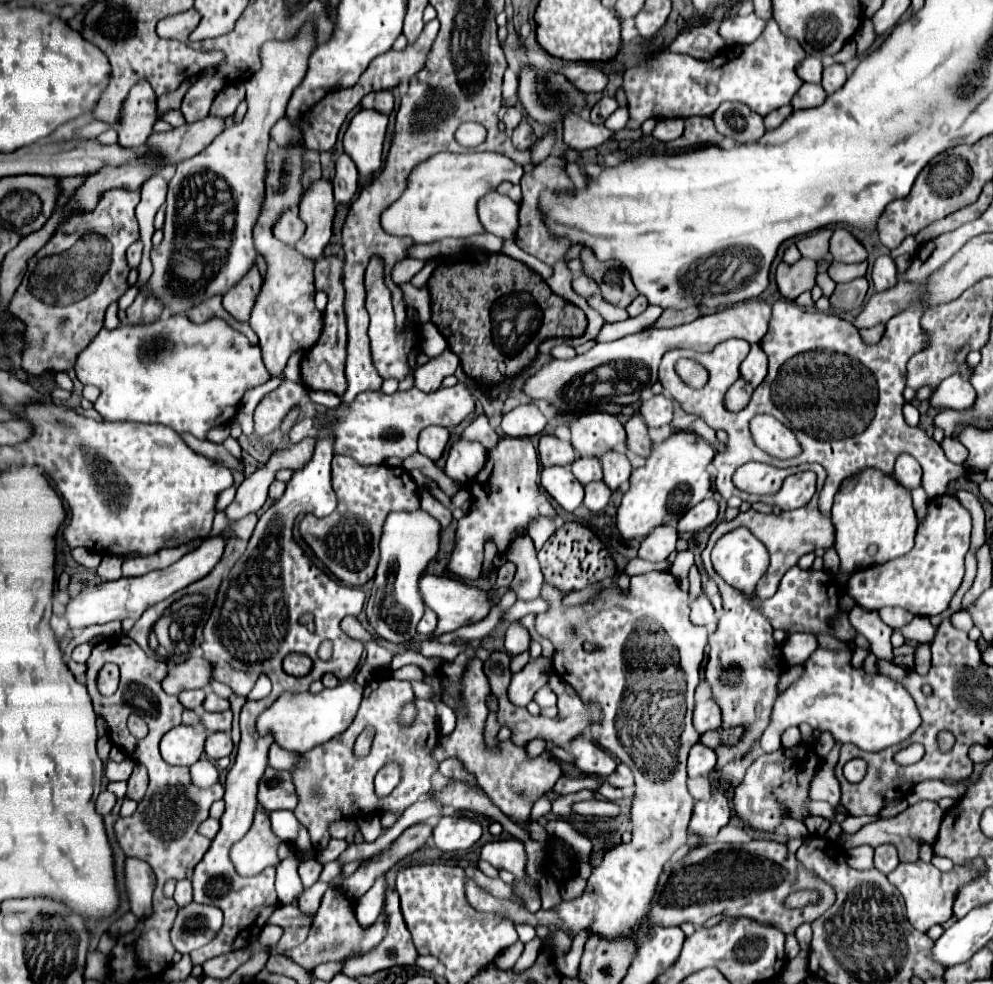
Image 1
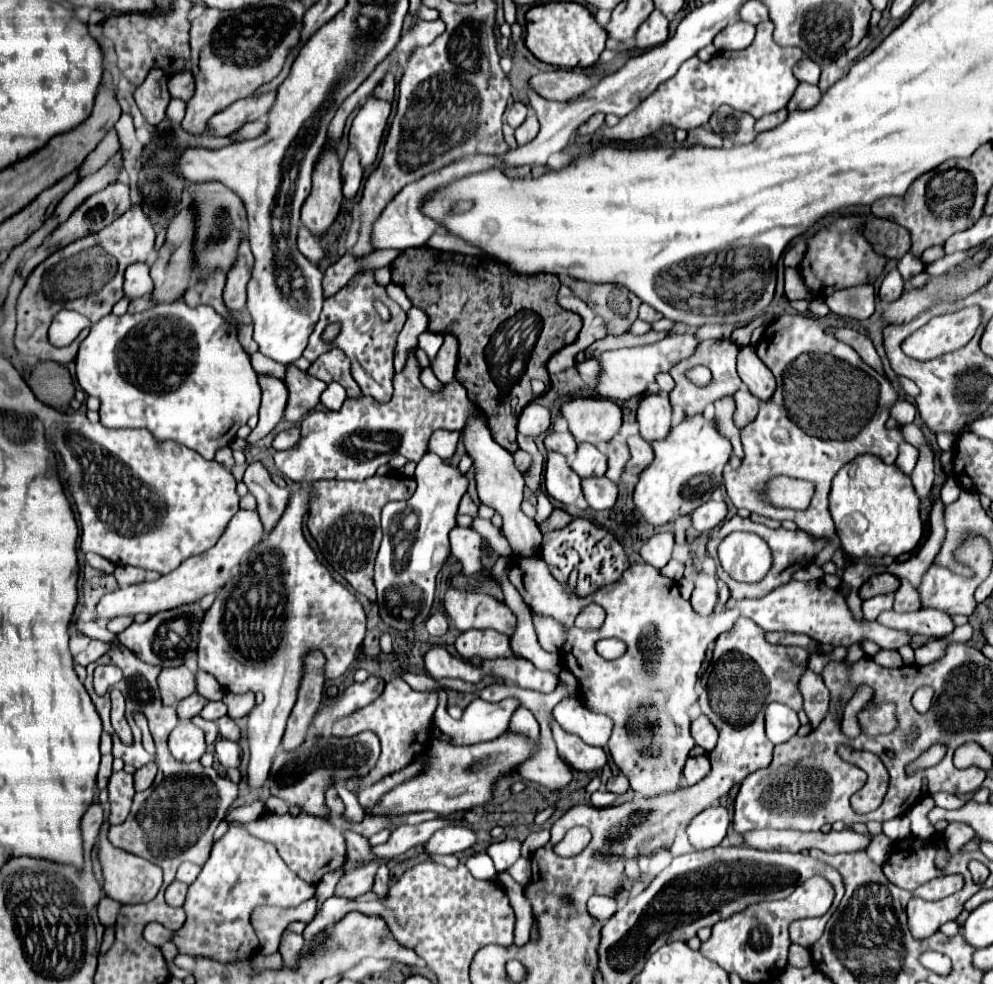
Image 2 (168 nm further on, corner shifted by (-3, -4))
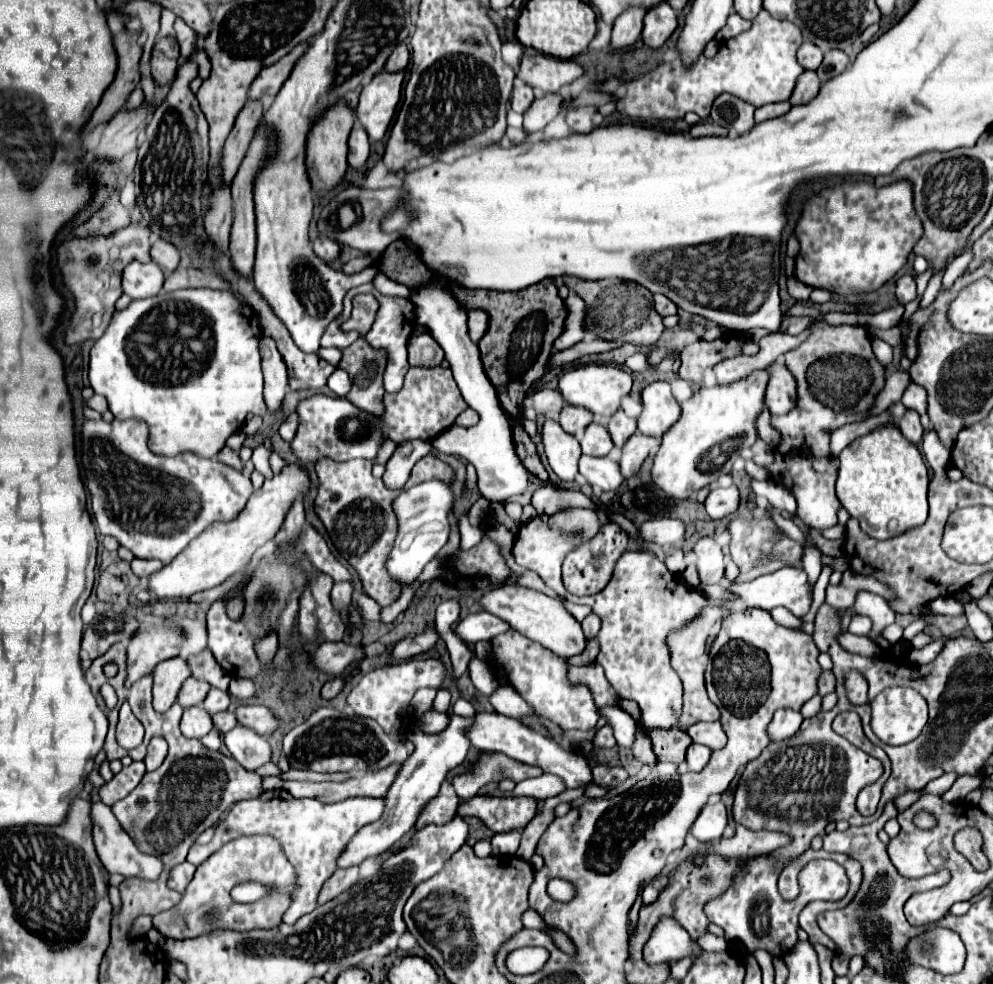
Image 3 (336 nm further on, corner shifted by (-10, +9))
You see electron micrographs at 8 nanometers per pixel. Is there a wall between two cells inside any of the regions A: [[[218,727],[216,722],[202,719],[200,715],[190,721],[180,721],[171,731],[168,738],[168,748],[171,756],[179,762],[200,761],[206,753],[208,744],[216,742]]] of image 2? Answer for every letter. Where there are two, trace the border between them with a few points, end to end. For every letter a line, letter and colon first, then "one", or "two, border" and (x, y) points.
A: two, border (189, 721), (192, 721), (201, 729), (208, 743)

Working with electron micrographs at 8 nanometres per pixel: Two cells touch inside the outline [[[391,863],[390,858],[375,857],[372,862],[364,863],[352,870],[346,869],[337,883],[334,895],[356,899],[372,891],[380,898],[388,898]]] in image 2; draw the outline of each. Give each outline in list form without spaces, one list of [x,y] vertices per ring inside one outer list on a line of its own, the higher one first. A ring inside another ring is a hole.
[[[375,857],[372,862],[359,865],[352,870],[346,869],[345,874],[337,883],[334,895],[340,898],[356,899],[372,891],[378,868],[391,865],[392,860]]]
[[[383,865],[378,868],[374,885],[372,888],[373,894],[380,898],[388,898],[389,894],[389,878],[391,867]]]

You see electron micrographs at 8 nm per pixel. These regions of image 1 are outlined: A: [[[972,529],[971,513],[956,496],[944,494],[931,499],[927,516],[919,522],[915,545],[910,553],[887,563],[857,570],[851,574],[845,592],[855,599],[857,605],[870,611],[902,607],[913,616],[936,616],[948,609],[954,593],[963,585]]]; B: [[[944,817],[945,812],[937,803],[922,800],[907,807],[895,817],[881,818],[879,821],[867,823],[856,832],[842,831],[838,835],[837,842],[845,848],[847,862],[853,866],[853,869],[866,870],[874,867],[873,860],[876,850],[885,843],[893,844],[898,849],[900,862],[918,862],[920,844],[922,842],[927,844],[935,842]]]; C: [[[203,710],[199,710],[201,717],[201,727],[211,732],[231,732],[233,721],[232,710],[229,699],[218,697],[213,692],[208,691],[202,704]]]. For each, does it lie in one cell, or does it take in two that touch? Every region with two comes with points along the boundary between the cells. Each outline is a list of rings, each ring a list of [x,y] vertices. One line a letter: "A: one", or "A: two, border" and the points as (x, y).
A: one
B: two, border (876, 849), (870, 844), (859, 844), (846, 851)
C: two, border (202, 710), (216, 711), (230, 710)

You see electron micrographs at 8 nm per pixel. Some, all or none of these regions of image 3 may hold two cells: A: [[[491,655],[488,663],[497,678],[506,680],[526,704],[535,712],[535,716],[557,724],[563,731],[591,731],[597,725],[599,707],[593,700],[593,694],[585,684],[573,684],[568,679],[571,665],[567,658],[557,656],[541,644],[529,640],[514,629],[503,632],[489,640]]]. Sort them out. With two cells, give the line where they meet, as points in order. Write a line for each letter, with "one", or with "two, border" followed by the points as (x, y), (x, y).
A: one

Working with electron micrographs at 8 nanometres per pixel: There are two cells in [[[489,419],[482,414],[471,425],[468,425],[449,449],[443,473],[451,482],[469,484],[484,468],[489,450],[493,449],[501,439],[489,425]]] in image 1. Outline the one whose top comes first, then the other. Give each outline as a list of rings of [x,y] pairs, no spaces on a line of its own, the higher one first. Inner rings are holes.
[[[482,414],[468,425],[459,437],[469,442],[481,443],[487,450],[493,449],[501,439],[501,435],[492,429],[488,420],[487,416]]]
[[[462,438],[454,442],[449,452],[443,473],[451,482],[461,484],[469,484],[474,480],[479,471],[484,468],[489,454],[489,450],[481,443],[469,442]]]

